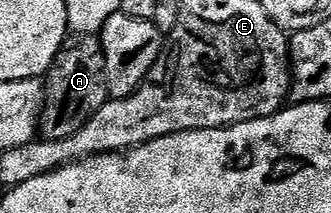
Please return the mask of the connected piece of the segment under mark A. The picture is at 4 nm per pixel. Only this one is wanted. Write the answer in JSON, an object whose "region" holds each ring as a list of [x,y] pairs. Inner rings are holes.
{"region":[[[80,36],[73,42],[74,45],[71,43],[58,53],[48,73],[40,121],[40,136],[44,140],[72,138],[110,99],[101,39],[98,36]]]}

